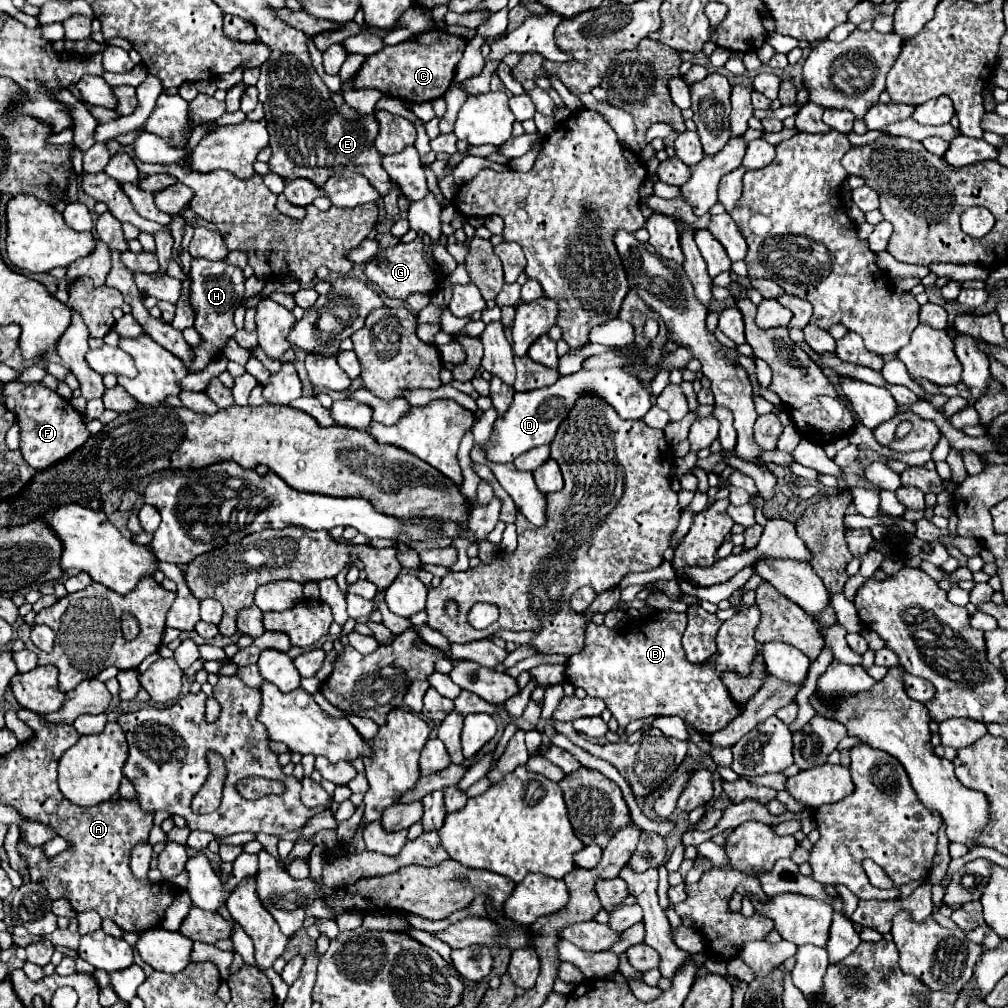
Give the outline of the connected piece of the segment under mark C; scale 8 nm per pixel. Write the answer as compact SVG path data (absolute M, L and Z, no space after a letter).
M428 31L414 35L412 39L398 43L398 45L386 45L382 51L370 55L360 71L348 81L352 89L378 89L382 95L396 97L408 103L424 103L442 97L452 79L454 69L464 53L466 39L458 35L450 35L446 31Z

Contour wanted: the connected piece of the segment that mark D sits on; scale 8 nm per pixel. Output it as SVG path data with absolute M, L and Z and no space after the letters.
M580 369L578 373L560 377L550 387L544 387L538 391L514 393L514 401L512 401L510 409L506 411L506 415L502 419L498 419L494 423L492 437L486 447L488 459L492 459L496 463L510 463L520 453L526 453L540 445L550 445L562 419L570 413L570 409L574 407L574 401L578 401L582 395L600 397L604 403L612 405L612 409L620 415L620 419L644 417L648 413L648 409L652 407L650 391L634 375L628 375L628 371L624 371L624 369L604 369L604 371Z

